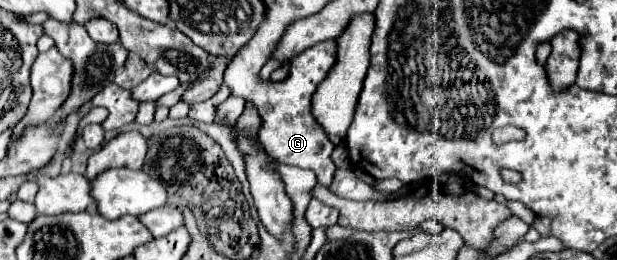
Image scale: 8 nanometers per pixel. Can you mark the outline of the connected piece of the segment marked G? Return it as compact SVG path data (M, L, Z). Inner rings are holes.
M250 40L226 68L224 82L232 90L232 94L244 96L246 100L256 104L262 118L258 138L264 150L270 154L270 158L282 164L309 168L315 173L320 185L329 187L336 170L334 162L330 160L334 146L326 138L318 122L312 118L310 100L316 86L322 82L322 78L328 74L328 70L336 60L336 42L334 40L320 42L308 48L304 54L296 56L290 62L290 76L282 82L258 80L258 72L264 66L266 58L268 58L268 40Z

